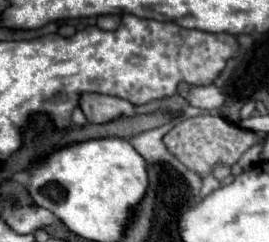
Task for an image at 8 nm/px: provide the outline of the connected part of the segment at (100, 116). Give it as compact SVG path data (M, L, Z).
M82 93L80 107L90 123L106 123L120 115L134 115L134 105L126 99L102 95L102 93Z

